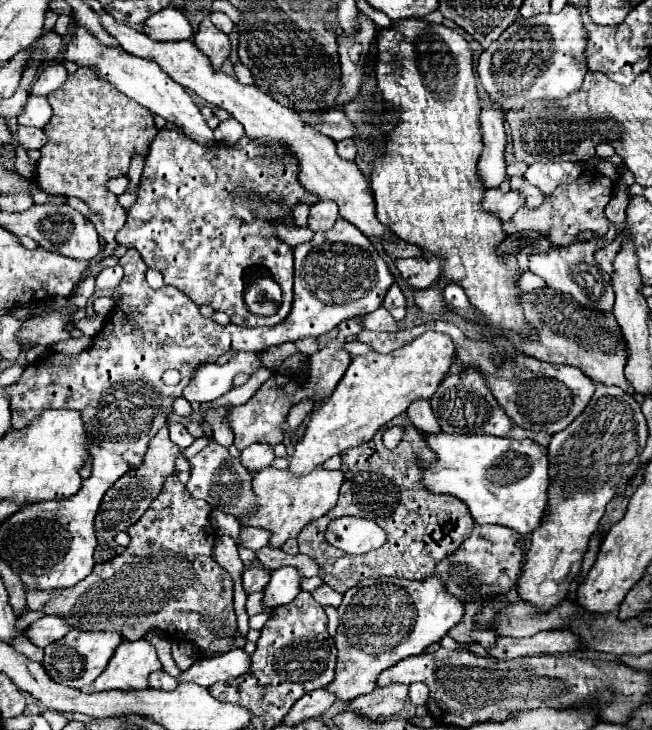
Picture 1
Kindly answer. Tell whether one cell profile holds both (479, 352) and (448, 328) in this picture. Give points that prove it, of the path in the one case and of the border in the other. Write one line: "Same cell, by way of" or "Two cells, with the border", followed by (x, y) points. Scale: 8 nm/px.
Same cell, by way of (462, 344)

